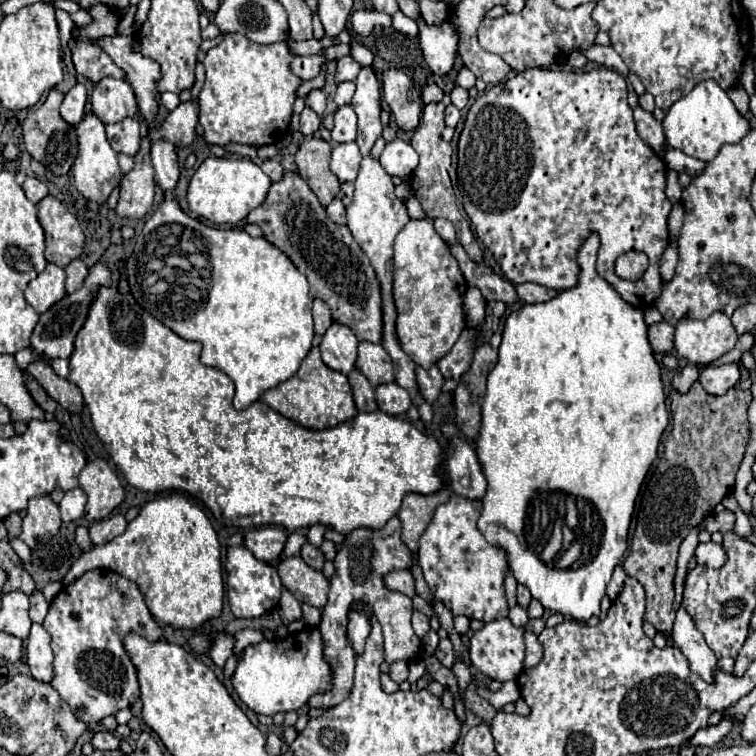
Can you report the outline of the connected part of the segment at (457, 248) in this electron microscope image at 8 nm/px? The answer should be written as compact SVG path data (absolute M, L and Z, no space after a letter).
M454 243L450 247L450 251L458 259L466 283L470 287L478 287L482 291L482 295L484 295L486 301L494 301L494 299L502 301L502 303L516 303L518 301L514 285L508 279L496 275L490 267L478 265L478 263L470 261L468 255L466 255L466 251L464 251L464 247L460 243Z

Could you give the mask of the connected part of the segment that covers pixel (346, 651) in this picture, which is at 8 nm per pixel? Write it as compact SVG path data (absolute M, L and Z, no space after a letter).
M392 517L384 529L354 529L352 533L346 535L346 539L338 545L338 555L334 559L336 573L330 579L330 593L328 593L328 603L322 609L322 621L320 621L320 631L324 637L324 643L328 645L328 663L332 665L334 671L334 687L330 693L324 695L314 695L308 705L310 707L320 707L328 709L338 703L342 703L352 689L352 675L354 675L354 665L352 665L352 647L346 643L344 637L344 625L346 625L346 611L352 601L364 599L372 605L378 623L382 625L384 640L384 660L388 664L396 661L414 661L420 657L422 643L416 637L410 617L412 617L412 599L406 597L404 593L396 593L386 589L382 577L390 571L396 569L408 569L412 565L412 553L410 549L402 543L400 539L400 519Z

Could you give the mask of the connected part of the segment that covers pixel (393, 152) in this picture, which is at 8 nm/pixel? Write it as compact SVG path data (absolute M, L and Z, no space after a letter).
M394 139L386 143L384 153L380 155L380 165L388 171L388 175L410 175L418 165L418 153L414 147L402 139Z

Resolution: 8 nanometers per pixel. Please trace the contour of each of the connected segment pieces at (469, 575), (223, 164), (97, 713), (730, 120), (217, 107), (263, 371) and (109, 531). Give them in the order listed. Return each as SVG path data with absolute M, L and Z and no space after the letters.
M456 493L450 495L450 499L434 511L434 517L426 531L420 537L420 549L418 549L418 563L422 567L424 579L434 593L434 597L444 603L452 615L466 615L468 619L478 619L478 621L494 621L500 617L508 615L508 603L506 603L506 591L504 591L504 579L508 573L508 559L506 551L490 545L484 535L478 531L476 521L482 511L482 501L472 501L466 497L460 497Z
M208 157L198 167L198 171L192 175L186 199L188 199L190 211L196 213L198 217L202 217L214 225L220 225L220 223L236 225L256 205L262 205L270 185L272 185L270 177L256 163L252 163L246 157L228 157L228 159Z
M92 569L86 571L80 579L66 585L58 597L50 603L50 611L44 619L44 629L52 637L52 651L54 651L54 679L52 687L60 693L60 697L70 705L72 713L80 717L84 723L98 723L108 715L116 715L120 709L130 707L138 697L138 677L136 667L132 665L126 649L122 647L122 639L134 631L150 641L162 637L162 627L150 615L144 597L138 585L122 575L108 571L108 569Z
M706 79L698 83L690 93L686 93L682 99L678 99L664 117L664 133L670 147L684 151L690 157L696 157L700 161L712 161L720 147L726 143L740 143L748 131L752 129L750 121L740 115L728 93L714 81Z
M224 35L222 43L212 47L204 57L206 81L200 91L200 125L210 145L274 145L286 133L296 101L296 89L302 83L290 71L294 53L286 43L258 45L244 35Z
M156 141L152 145L152 163L156 169L156 183L164 189L164 203L148 217L136 239L134 253L128 257L126 271L130 293L140 307L182 339L198 341L202 345L200 361L224 371L234 381L234 407L246 409L258 401L264 391L294 377L312 347L314 327L308 279L276 245L268 243L264 237L254 239L246 231L208 227L198 219L188 217L172 195L180 175L174 145L168 141Z
M116 513L116 515L110 515L102 521L96 521L92 523L90 527L90 539L94 545L104 545L108 541L112 541L114 537L122 535L126 531L126 519L122 513Z

